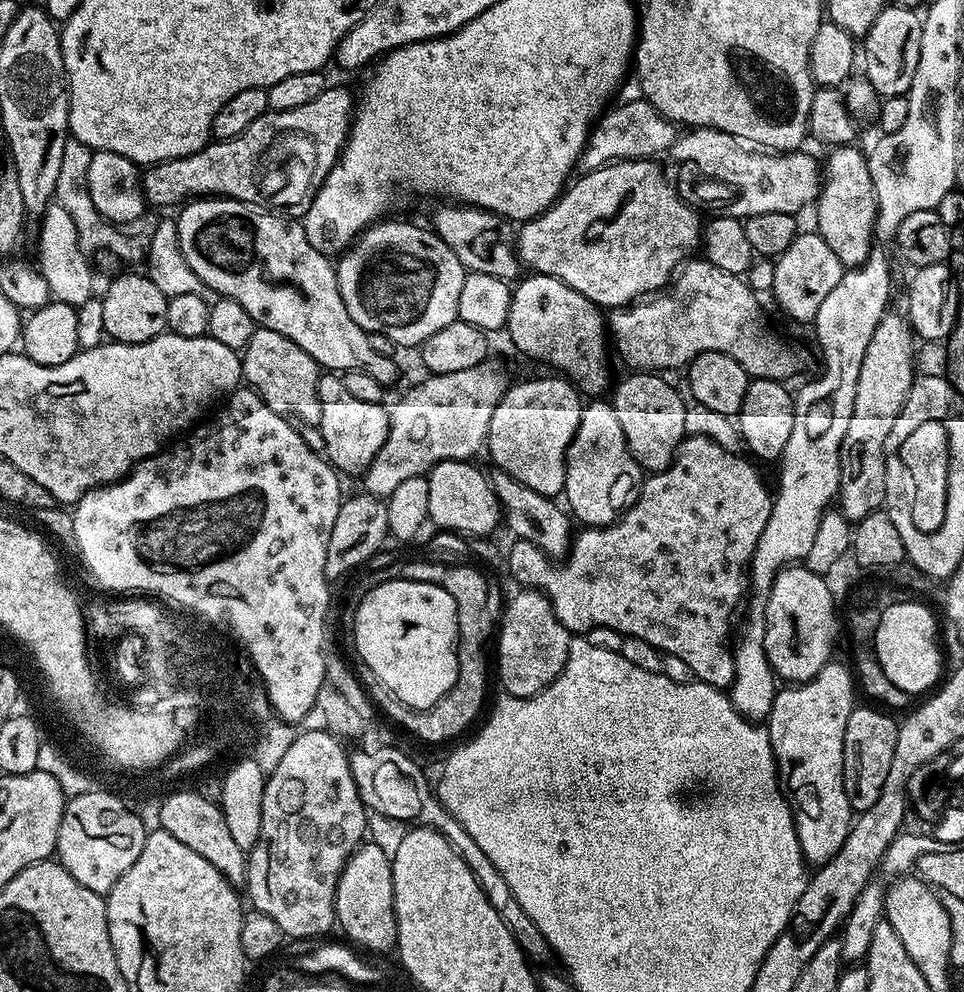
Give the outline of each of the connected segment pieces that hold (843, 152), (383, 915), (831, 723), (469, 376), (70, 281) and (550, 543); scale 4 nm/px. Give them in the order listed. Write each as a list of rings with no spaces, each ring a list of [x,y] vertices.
[[[835,145],[824,158],[820,192],[814,202],[816,231],[834,250],[845,269],[864,264],[875,243],[877,204],[867,155],[855,145]]]
[[[361,843],[346,862],[336,887],[336,924],[353,940],[353,945],[361,944],[372,952],[388,952],[396,948],[392,861],[378,850],[376,844]]]
[[[829,662],[804,684],[781,687],[766,721],[780,786],[792,807],[802,854],[812,866],[839,854],[854,819],[854,805],[846,798],[844,785],[844,739],[846,722],[858,704],[858,684],[847,663],[836,663]]]
[[[485,362],[474,366],[470,370],[458,370],[458,374],[438,374],[433,376],[431,374],[425,375],[425,380],[421,384],[416,384],[396,405],[391,405],[388,414],[388,433],[386,434],[386,442],[382,446],[382,450],[378,450],[378,454],[374,458],[374,462],[370,462],[370,466],[362,474],[362,480],[364,480],[363,491],[369,496],[378,496],[381,498],[387,498],[388,495],[393,492],[401,482],[406,482],[406,478],[414,478],[415,476],[423,476],[435,466],[435,464],[441,464],[447,460],[466,460],[471,461],[472,455],[476,451],[485,447],[488,439],[488,431],[490,430],[490,418],[494,415],[494,406],[498,406],[498,402],[504,397],[504,393],[508,391],[510,387],[510,380],[507,380],[502,373],[496,368],[491,368],[491,363]]]
[[[58,202],[51,203],[47,207],[39,222],[36,237],[38,237],[36,267],[46,279],[51,297],[75,308],[93,297],[95,290],[93,290],[94,278],[89,264],[91,261],[80,250],[79,234],[74,218]]]
[[[499,470],[493,471],[493,473],[491,473],[490,479],[494,494],[500,503],[503,527],[505,529],[508,527],[516,540],[525,540],[538,546],[538,550],[542,550],[550,558],[567,556],[574,539],[573,521],[570,519],[569,513],[561,505],[560,509],[553,497],[538,494],[538,490],[530,490],[530,486],[522,486],[518,482],[518,478],[510,478],[510,474]]]

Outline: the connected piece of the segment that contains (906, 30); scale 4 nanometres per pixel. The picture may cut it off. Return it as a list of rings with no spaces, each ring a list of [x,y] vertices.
[[[889,3],[878,14],[874,26],[870,26],[870,30],[862,37],[862,76],[876,91],[877,97],[908,95],[914,82],[914,70],[918,70],[918,58],[922,54],[923,25],[921,13],[917,9]]]

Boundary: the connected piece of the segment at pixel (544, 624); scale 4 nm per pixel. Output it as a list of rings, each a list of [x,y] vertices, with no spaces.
[[[520,590],[520,593],[504,608],[504,617],[498,620],[498,636],[500,641],[496,644],[496,656],[494,652],[494,672],[500,675],[500,684],[505,693],[510,696],[533,696],[538,694],[550,682],[558,678],[558,674],[566,666],[566,658],[570,650],[570,642],[573,637],[566,626],[558,620],[552,609],[552,603],[548,601],[544,593],[535,590]]]

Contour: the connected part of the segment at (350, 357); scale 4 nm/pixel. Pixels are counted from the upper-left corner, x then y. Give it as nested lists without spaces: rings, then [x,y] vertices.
[[[192,198],[179,212],[180,216],[175,217],[175,222],[181,252],[208,292],[210,290],[216,292],[212,294],[217,297],[238,302],[238,306],[243,306],[246,314],[254,318],[257,326],[286,334],[294,343],[302,346],[302,350],[306,350],[306,354],[310,354],[310,358],[314,358],[321,369],[329,373],[370,374],[374,382],[385,386],[391,386],[399,378],[400,368],[395,364],[397,361],[393,357],[378,354],[378,350],[370,346],[368,333],[358,326],[358,322],[354,322],[354,318],[350,318],[346,302],[342,302],[342,294],[338,290],[333,261],[310,246],[303,223],[268,210],[253,208],[251,204],[223,198]]]

